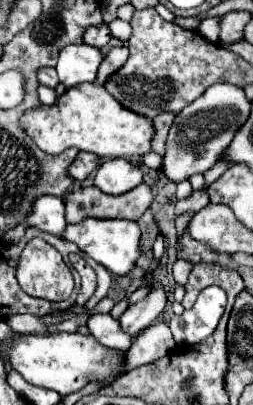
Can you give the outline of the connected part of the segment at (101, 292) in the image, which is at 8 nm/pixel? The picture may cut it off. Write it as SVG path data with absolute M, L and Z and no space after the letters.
M80 251L80 255L86 259L86 263L96 271L96 275L98 275L98 289L96 289L96 293L92 295L92 299L84 305L84 309L94 309L104 297L106 297L106 293L108 293L108 289L110 289L110 273L106 271L106 267L102 267L100 263L96 263L94 259L90 259L86 253L82 253Z

